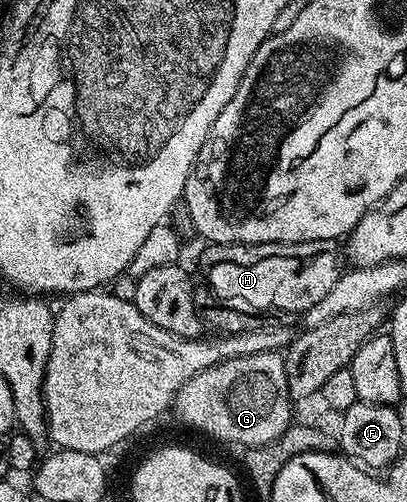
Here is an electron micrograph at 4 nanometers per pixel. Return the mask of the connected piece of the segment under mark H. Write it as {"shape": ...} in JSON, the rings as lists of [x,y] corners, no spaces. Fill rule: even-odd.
{"shape":[[[301,241],[300,243],[260,243],[259,245],[211,244],[202,253],[206,264],[205,284],[218,296],[219,302],[243,311],[283,309],[301,315],[320,303],[338,282],[344,265],[338,262],[334,241]]]}

